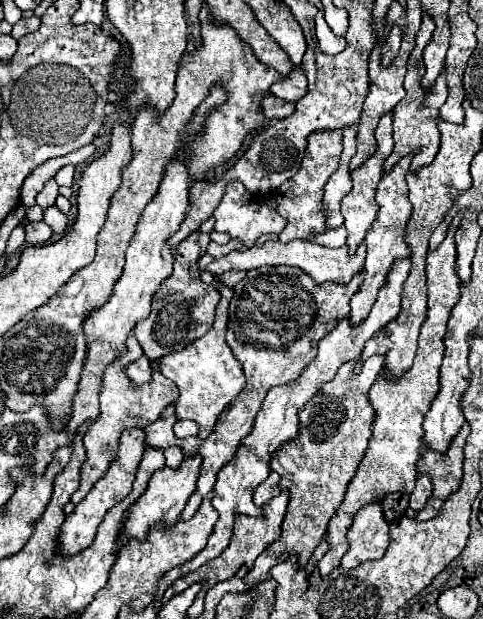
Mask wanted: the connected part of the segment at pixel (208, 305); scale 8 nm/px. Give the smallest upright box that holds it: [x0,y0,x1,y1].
[133,232,221,360]

